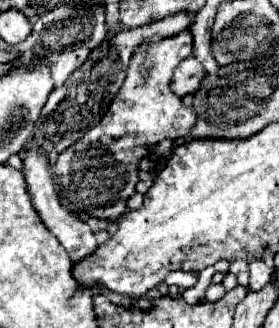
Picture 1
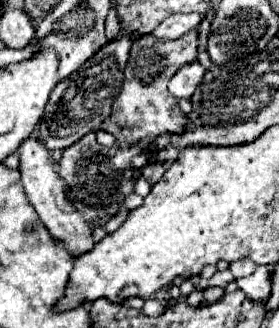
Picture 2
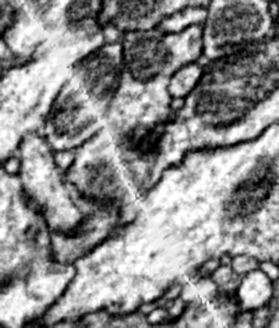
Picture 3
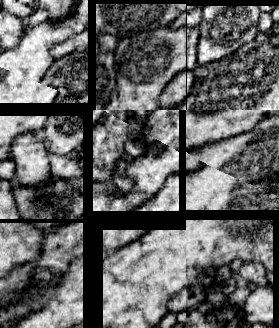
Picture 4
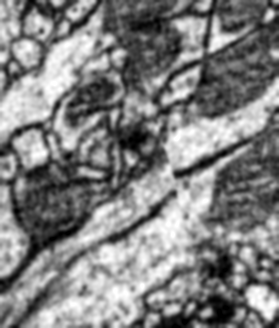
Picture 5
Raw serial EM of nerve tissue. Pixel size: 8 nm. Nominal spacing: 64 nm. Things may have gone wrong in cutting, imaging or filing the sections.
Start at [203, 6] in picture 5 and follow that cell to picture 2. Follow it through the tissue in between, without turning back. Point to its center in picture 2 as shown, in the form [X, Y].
[176, 25]

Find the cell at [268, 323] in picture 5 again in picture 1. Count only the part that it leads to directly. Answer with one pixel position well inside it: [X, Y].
[260, 275]

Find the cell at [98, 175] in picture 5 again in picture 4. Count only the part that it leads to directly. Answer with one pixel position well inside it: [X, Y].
[65, 168]

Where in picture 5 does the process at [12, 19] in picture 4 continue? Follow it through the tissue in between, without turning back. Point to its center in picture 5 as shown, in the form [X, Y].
[27, 52]

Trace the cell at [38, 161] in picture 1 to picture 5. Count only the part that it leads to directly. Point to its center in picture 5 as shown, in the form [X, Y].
[30, 146]

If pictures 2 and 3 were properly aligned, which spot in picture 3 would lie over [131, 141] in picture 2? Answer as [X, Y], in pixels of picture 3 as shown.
[127, 138]

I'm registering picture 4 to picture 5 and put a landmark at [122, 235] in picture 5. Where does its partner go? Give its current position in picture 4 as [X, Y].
[139, 240]

